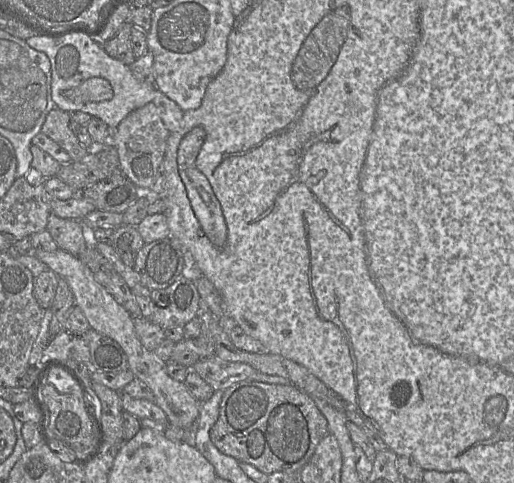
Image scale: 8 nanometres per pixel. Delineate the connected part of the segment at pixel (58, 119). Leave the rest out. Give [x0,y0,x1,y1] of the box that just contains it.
[42,108,89,162]

